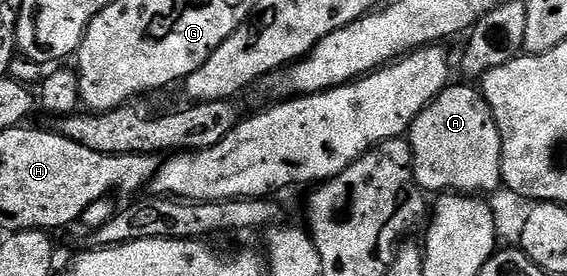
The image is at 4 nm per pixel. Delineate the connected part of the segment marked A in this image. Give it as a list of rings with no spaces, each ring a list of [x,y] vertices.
[[[449,84],[411,124],[411,173],[420,191],[478,195],[479,190],[500,189],[503,181],[503,149],[493,112],[474,85]]]

